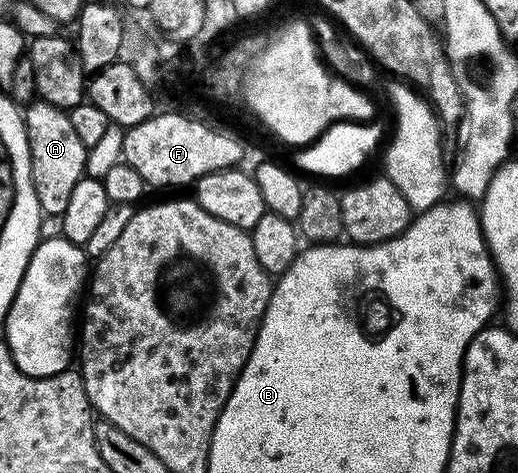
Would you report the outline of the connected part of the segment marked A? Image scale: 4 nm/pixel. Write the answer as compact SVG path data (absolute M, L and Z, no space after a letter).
M43 102L29 103L27 108L23 118L24 129L28 131L34 194L44 216L62 216L69 205L74 186L86 176L84 163L88 157L88 150L78 138L65 109Z

